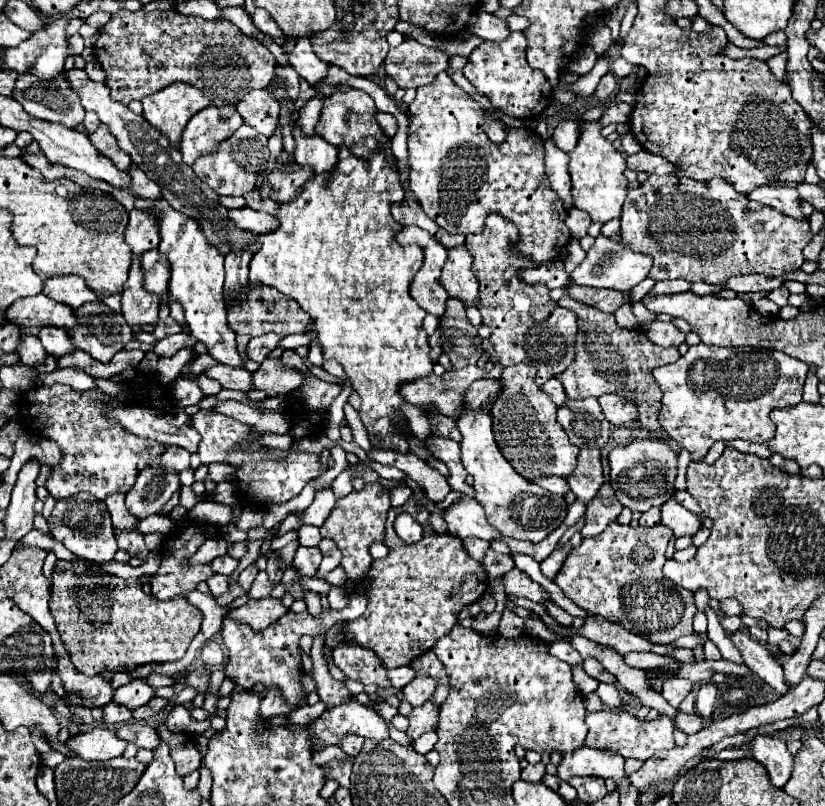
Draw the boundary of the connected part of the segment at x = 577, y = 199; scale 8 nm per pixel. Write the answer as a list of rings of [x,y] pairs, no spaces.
[[[596,121],[584,123],[580,141],[574,151],[570,151],[570,163],[568,163],[568,173],[572,177],[572,199],[574,205],[590,215],[592,221],[596,223],[608,223],[612,219],[618,219],[622,215],[622,205],[626,201],[626,195],[630,191],[628,179],[624,177],[626,161],[620,151],[612,147],[608,139],[600,135],[600,125]]]

